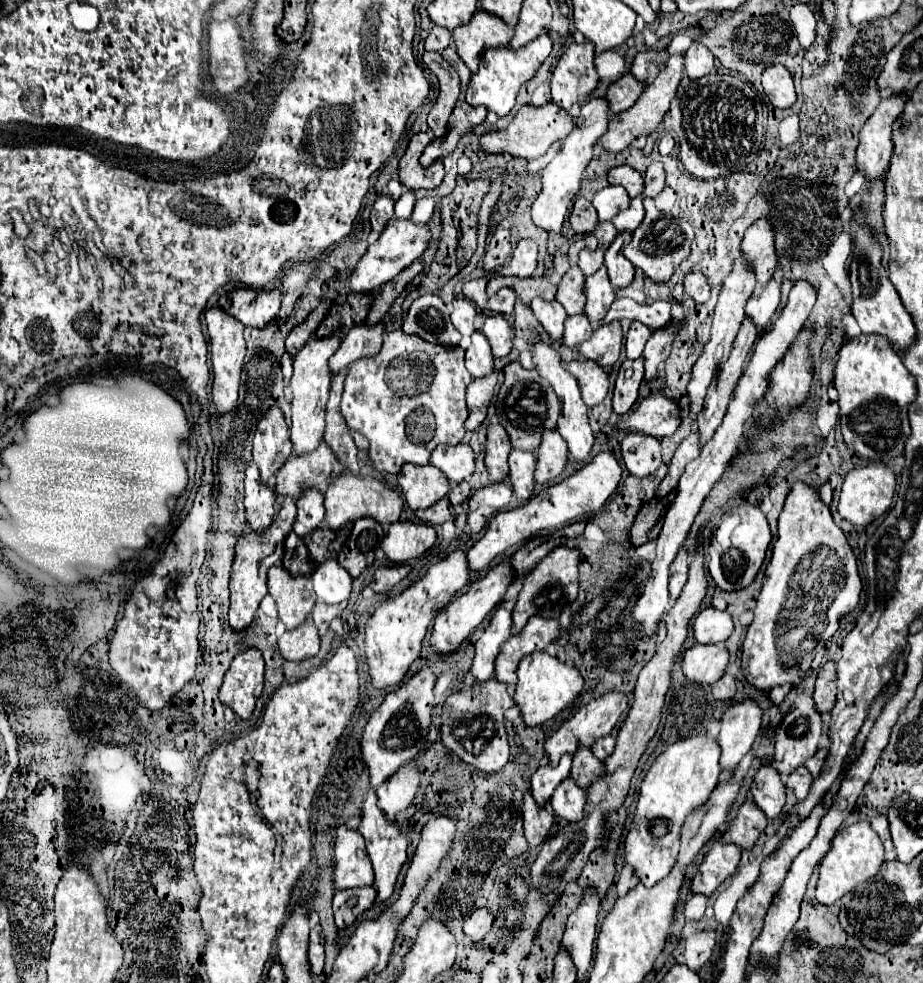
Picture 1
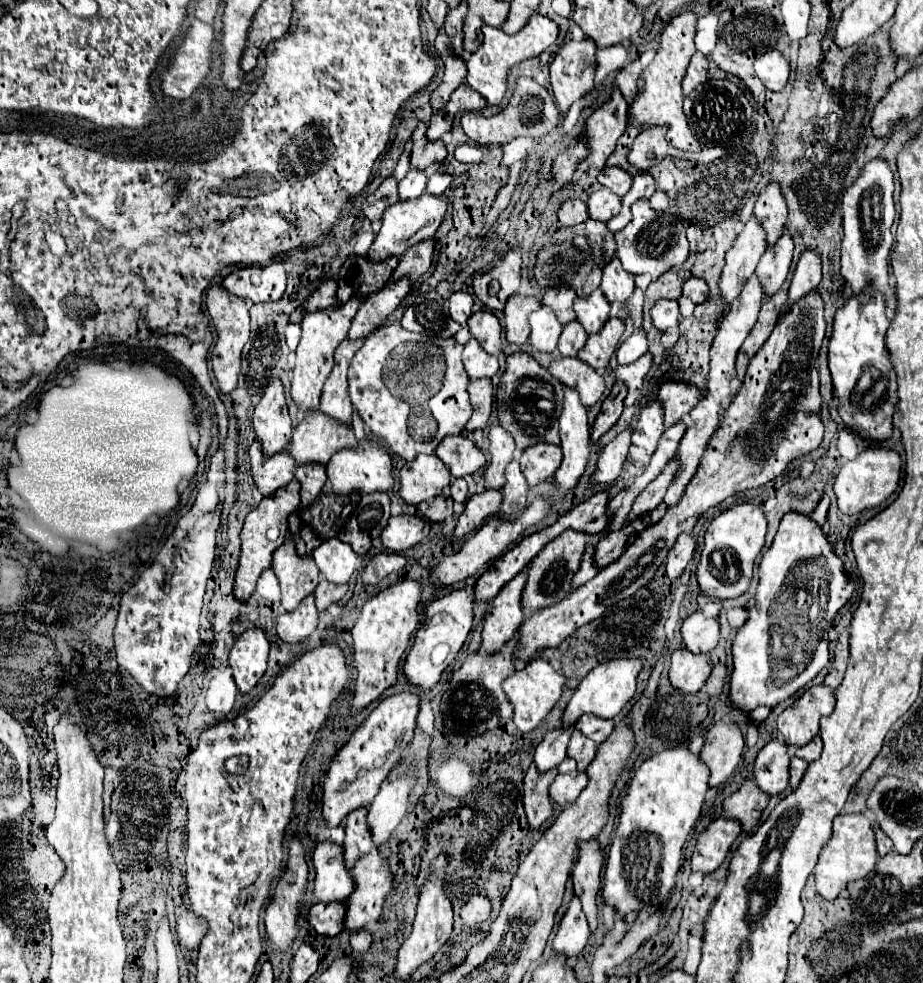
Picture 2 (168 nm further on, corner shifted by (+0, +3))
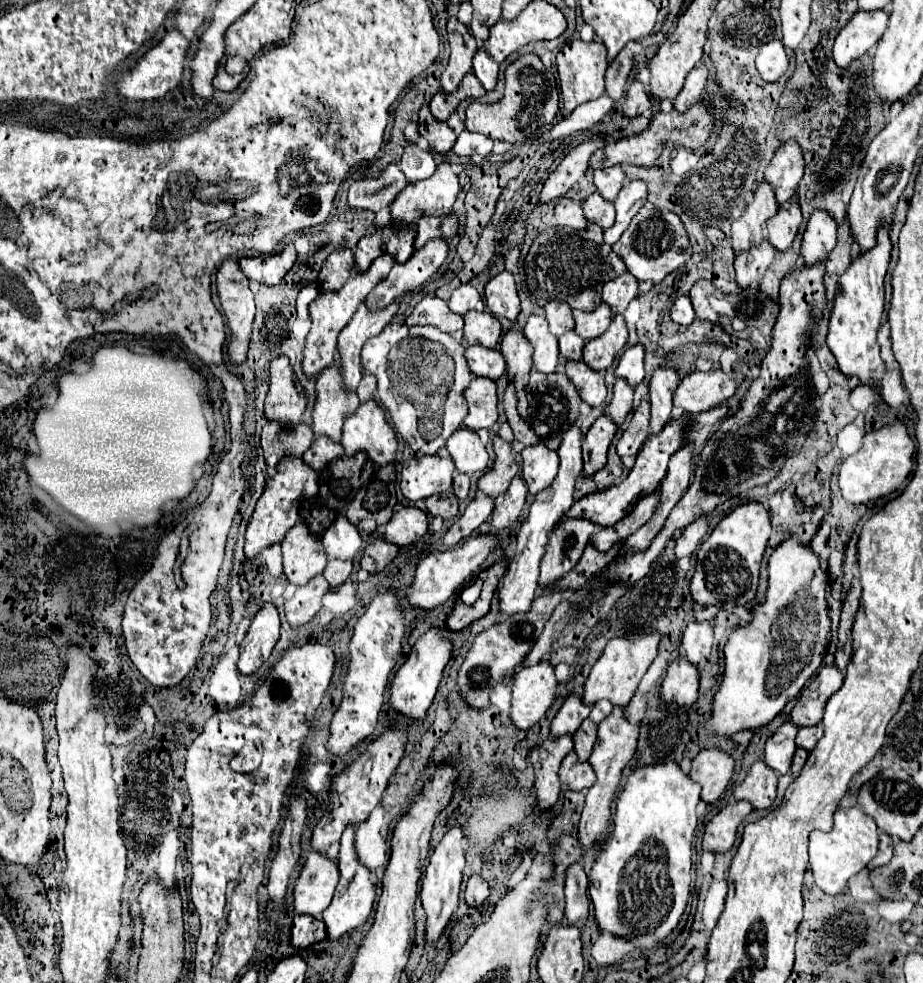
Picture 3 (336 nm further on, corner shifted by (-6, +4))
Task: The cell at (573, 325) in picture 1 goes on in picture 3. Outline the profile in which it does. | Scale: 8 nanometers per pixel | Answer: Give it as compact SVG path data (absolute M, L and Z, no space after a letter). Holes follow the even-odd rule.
M571 330L559 338L559 350L561 350L561 356L565 356L565 358L581 360L583 346L585 346L585 340L579 334L575 334L575 330Z

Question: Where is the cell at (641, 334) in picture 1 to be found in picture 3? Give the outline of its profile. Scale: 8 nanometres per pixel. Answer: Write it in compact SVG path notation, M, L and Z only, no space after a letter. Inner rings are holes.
M641 344L629 346L615 368L615 376L623 376L631 386L637 386L645 376L645 348Z

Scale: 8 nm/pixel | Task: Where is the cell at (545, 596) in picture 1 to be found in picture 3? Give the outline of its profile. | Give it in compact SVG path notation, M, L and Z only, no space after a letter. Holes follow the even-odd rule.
M569 518L551 532L547 552L541 560L539 576L541 588L555 586L555 582L559 582L577 566L585 546L589 544L587 538L591 538L593 530L595 530L593 522L587 522L583 518L579 520Z

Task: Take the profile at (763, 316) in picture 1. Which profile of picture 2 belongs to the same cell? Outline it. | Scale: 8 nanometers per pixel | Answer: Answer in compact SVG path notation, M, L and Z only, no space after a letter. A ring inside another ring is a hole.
M785 231L773 247L767 247L755 271L767 295L773 295L783 285L791 265L791 257L793 257L793 239Z

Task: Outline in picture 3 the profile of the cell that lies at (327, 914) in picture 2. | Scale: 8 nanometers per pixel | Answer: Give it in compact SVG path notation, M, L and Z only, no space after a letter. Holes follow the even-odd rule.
M295 916L293 918L293 928L291 928L291 944L305 948L317 942L327 940L327 930L325 930L325 922L313 918L313 916Z

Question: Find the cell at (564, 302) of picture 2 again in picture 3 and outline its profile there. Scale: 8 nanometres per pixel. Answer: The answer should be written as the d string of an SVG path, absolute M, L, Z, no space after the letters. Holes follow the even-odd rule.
M551 300L545 304L545 312L547 312L551 334L561 336L575 328L575 320L573 320L573 314L571 314L571 308L567 306L567 302Z

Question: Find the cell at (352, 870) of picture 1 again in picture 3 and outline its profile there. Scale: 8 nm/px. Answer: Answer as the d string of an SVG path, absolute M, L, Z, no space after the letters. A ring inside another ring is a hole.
M311 852L295 884L295 912L321 918L321 912L329 906L333 898L337 882L337 864L321 852Z

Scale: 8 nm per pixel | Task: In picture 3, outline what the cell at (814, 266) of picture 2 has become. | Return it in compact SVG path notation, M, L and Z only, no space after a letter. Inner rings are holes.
M815 210L803 234L803 244L801 244L803 264L815 266L817 262L825 262L831 250L835 248L835 242L837 242L835 234L837 234L835 220L827 212Z

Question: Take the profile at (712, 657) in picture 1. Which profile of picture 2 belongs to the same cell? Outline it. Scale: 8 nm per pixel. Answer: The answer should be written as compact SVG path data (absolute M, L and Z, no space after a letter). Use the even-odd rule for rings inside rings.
M675 649L671 655L669 681L681 693L697 693L711 673L707 655L693 655L689 649Z

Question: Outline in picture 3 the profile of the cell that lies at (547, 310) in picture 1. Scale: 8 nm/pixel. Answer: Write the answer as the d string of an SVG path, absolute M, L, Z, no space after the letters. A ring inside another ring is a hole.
M531 316L525 324L525 336L533 344L533 366L543 374L551 374L559 362L559 346L557 336L549 332L549 322L545 316Z

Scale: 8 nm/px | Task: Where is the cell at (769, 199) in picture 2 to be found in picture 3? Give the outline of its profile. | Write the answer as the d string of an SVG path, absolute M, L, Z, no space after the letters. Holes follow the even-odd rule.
M785 142L769 162L765 170L767 184L775 190L777 204L785 204L797 192L797 184L803 176L803 154L795 142Z

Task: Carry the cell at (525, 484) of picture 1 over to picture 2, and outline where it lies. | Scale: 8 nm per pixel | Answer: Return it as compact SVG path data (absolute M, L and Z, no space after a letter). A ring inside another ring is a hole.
M513 459L509 467L505 469L507 483L503 485L503 503L501 503L501 513L505 517L517 517L525 505L527 505L527 491L529 485L519 469L519 459Z

